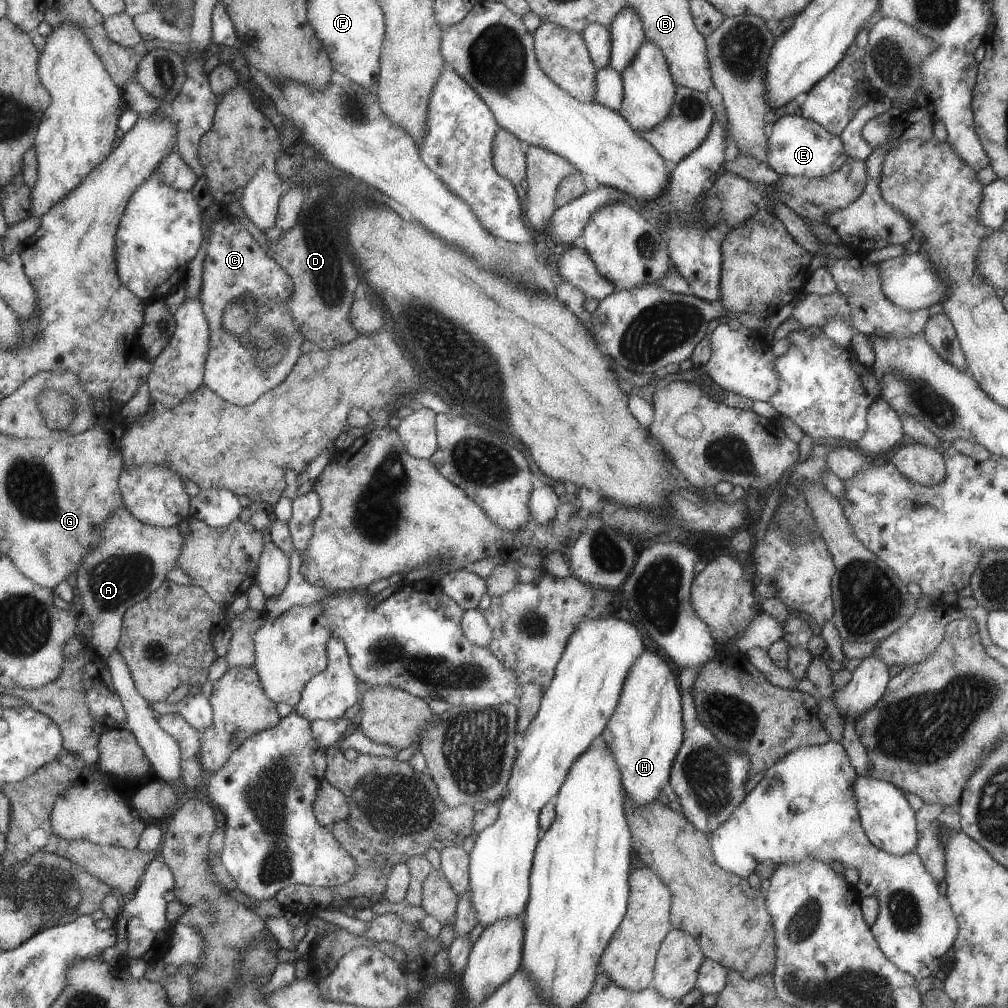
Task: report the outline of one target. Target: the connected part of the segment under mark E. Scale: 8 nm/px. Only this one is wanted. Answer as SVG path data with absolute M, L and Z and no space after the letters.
M798 113L783 115L771 123L768 130L765 163L779 176L821 177L832 175L848 160L843 142L839 136L833 136L814 120Z

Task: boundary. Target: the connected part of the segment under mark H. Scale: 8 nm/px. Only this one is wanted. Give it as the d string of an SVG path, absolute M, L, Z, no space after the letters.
M643 650L629 668L616 708L599 734L600 742L615 754L631 806L644 807L652 803L661 790L668 791L664 786L668 784L673 760L684 738L682 708L677 682L669 666L654 651Z

